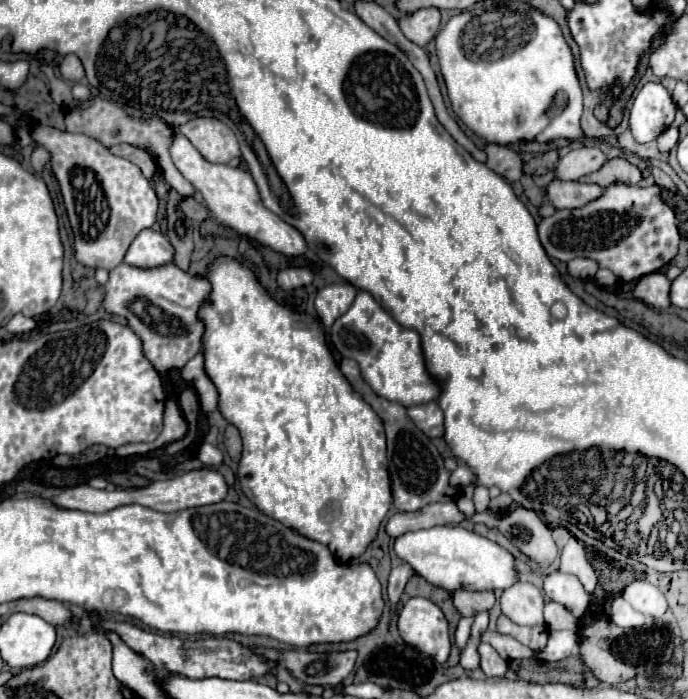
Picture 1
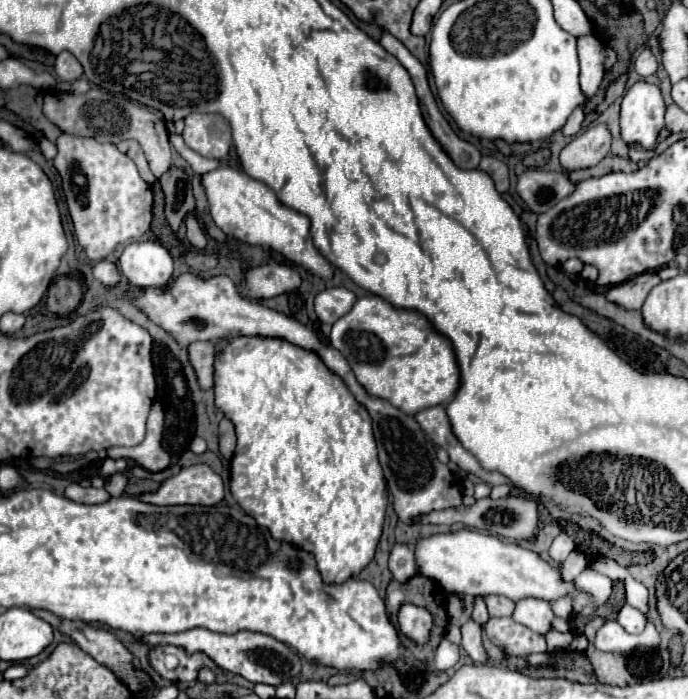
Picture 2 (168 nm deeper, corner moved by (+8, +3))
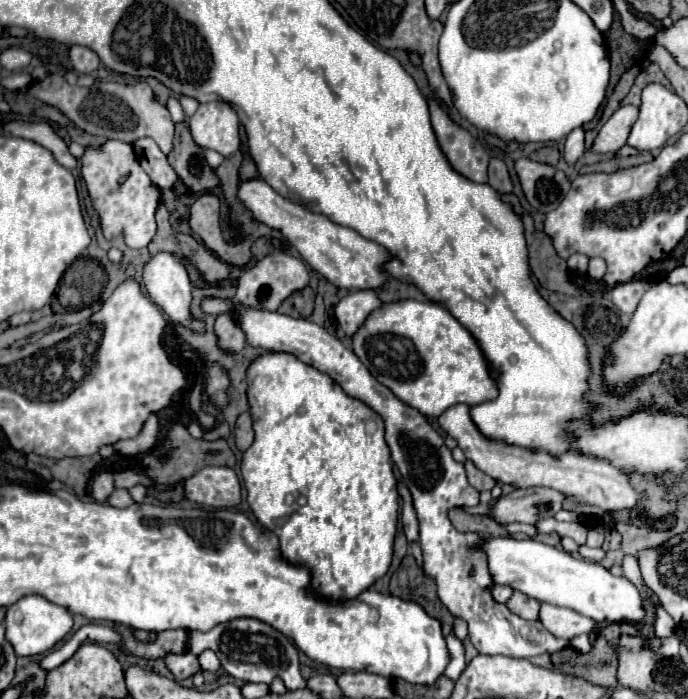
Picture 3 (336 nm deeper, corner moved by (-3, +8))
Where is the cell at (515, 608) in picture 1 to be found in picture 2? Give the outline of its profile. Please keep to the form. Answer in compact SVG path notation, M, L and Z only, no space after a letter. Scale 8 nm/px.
M525 597L521 601L515 601L515 611L513 619L541 635L545 635L551 629L551 619L553 611L547 601L535 599L535 597Z

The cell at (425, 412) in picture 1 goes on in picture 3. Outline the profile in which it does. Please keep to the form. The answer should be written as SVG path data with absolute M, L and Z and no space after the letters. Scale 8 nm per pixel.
M456 404L450 410L446 410L438 418L438 424L448 436L456 438L464 456L472 460L476 468L496 478L500 484L506 484L506 486L514 484L518 488L548 486L548 488L560 490L572 500L578 500L580 504L598 506L602 510L634 508L644 498L644 494L630 484L630 478L618 468L614 468L612 464L608 464L606 460L592 460L590 456L578 456L570 452L564 456L552 456L550 452L536 452L536 450L506 444L502 440L486 438L472 422L470 406L466 404Z

